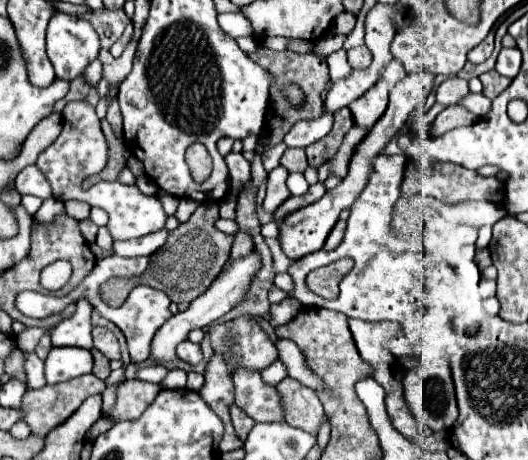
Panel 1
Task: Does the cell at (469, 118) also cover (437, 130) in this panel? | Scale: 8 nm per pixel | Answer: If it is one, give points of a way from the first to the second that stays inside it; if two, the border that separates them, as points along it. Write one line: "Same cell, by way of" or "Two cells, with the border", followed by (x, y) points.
Same cell, by way of (453, 120)

